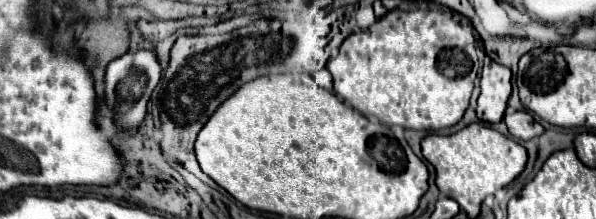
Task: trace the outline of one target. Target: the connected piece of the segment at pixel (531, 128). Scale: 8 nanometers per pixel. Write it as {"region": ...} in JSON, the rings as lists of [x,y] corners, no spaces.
{"region":[[[516,110],[504,116],[508,132],[518,140],[532,140],[544,132],[544,126],[534,120],[534,116],[526,110]]]}

